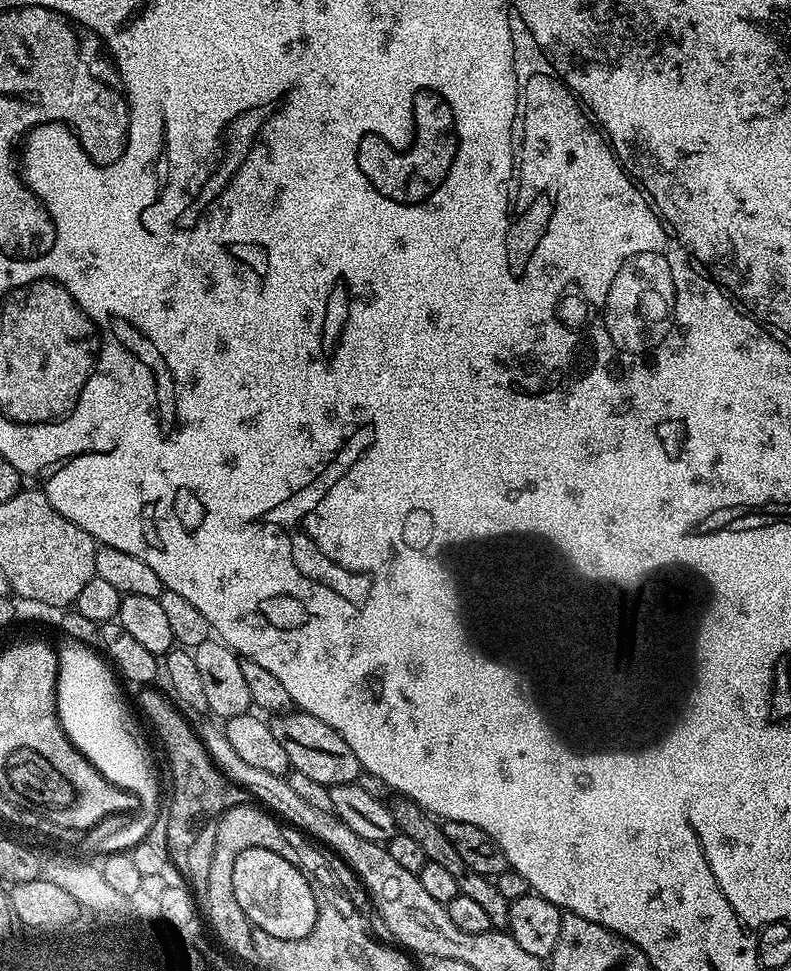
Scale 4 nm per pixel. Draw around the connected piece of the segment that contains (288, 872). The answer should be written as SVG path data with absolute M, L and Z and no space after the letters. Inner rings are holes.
M242 850L234 858L232 885L252 928L266 930L266 934L274 934L279 940L306 940L316 931L316 895L307 875L273 850Z

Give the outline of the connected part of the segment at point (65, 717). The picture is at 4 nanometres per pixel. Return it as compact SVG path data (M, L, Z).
M75 642L65 643L64 649L59 649L58 652L58 671L56 674L56 710L60 714L60 724L64 727L64 733L72 739L72 744L80 751L80 753L92 763L101 774L109 780L110 783L118 785L120 788L125 788L127 792L132 793L133 797L138 801L141 808L155 808L158 801L156 801L156 784L152 781L152 768L148 765L148 756L144 753L144 748L140 745L138 737L132 733L132 728L128 725L128 720L124 717L124 700L120 697L120 688L116 685L117 677L114 675L113 669L106 663L103 655L97 654L95 656L93 649L87 644L77 644Z

